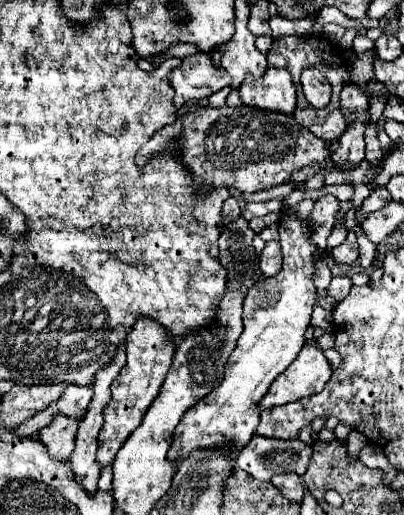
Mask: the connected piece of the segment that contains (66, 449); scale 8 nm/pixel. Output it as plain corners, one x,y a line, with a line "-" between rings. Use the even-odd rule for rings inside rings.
55,414
51,424
39,432
39,438
47,446
49,454
53,454
55,458
69,458
75,446
77,428
79,428
79,422
75,422
73,418
65,414

